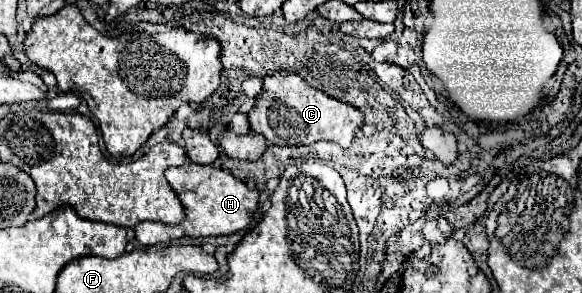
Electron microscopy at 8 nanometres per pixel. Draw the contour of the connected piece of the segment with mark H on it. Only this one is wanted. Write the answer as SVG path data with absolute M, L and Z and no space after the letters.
M186 162L178 168L168 168L166 170L166 180L170 182L172 190L178 194L180 202L184 204L186 210L186 220L168 226L168 224L154 224L154 222L140 222L134 232L140 244L144 246L154 246L154 244L164 244L168 240L176 240L182 236L228 236L238 230L244 230L250 226L254 212L258 208L258 190L250 190L244 182L240 182L236 176L232 176L224 168L214 168L214 166L200 166Z

